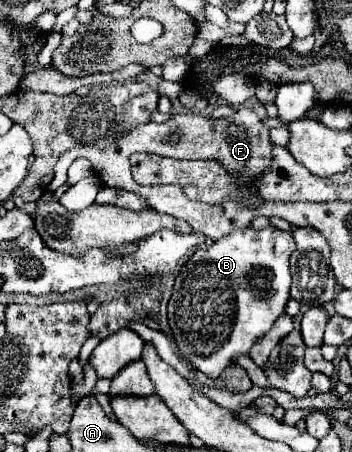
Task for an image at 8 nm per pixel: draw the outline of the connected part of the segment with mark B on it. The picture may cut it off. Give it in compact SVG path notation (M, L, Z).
M274 226L264 230L242 228L224 236L222 240L216 240L206 250L196 250L182 266L168 302L168 324L178 344L180 356L184 356L196 370L204 372L212 380L220 378L238 356L248 356L252 344L256 344L256 340L260 340L272 328L278 316L284 314L286 302L290 300L292 282L288 258L294 250L296 244L292 234Z

